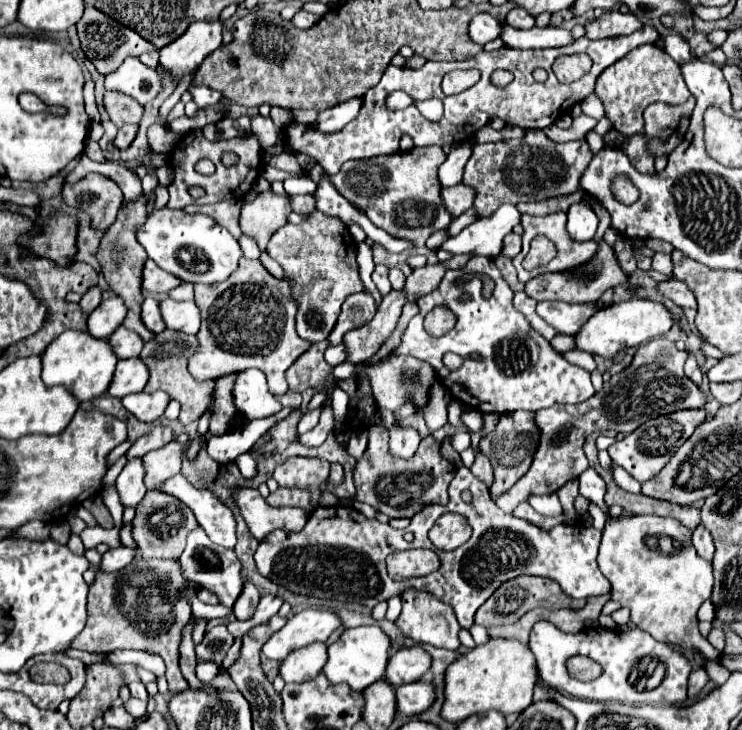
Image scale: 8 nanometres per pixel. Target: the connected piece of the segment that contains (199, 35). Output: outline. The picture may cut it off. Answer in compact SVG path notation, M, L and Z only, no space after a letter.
M222 20L194 22L172 44L160 50L160 66L174 78L196 70L202 60L222 44Z

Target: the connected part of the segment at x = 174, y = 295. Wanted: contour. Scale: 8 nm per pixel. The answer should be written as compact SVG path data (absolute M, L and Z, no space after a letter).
M192 284L178 286L178 288L174 288L168 296L176 301L191 301L192 298L194 298L194 286L192 286Z

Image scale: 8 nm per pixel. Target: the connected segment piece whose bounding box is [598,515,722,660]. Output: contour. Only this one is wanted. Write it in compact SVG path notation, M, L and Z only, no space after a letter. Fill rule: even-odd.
M608 515L602 542L598 550L598 566L612 584L612 600L632 610L632 622L652 638L672 646L698 650L708 660L717 660L722 652L716 650L698 632L696 612L712 594L712 564L696 554L692 532L674 518L662 516L628 516L615 520ZM668 536L678 540L680 548L662 554L648 540Z

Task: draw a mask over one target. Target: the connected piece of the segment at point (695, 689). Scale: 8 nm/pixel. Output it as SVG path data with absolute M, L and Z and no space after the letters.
M696 668L696 670L692 670L692 674L690 674L690 682L688 682L688 698L694 700L694 698L698 696L698 692L706 686L708 680L710 680L710 678L708 678L708 674L706 674L704 668Z

